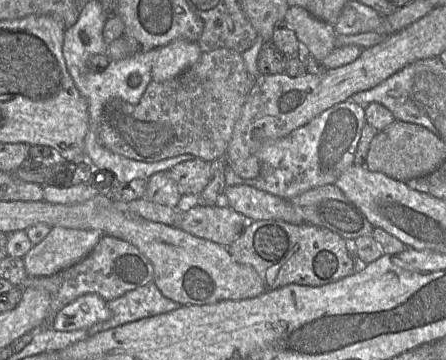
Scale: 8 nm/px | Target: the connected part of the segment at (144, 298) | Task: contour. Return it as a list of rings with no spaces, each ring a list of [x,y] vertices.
[[[154,282],[126,292],[107,302],[111,310],[108,320],[95,323],[87,329],[89,336],[125,323],[167,313],[181,305],[165,297]]]

